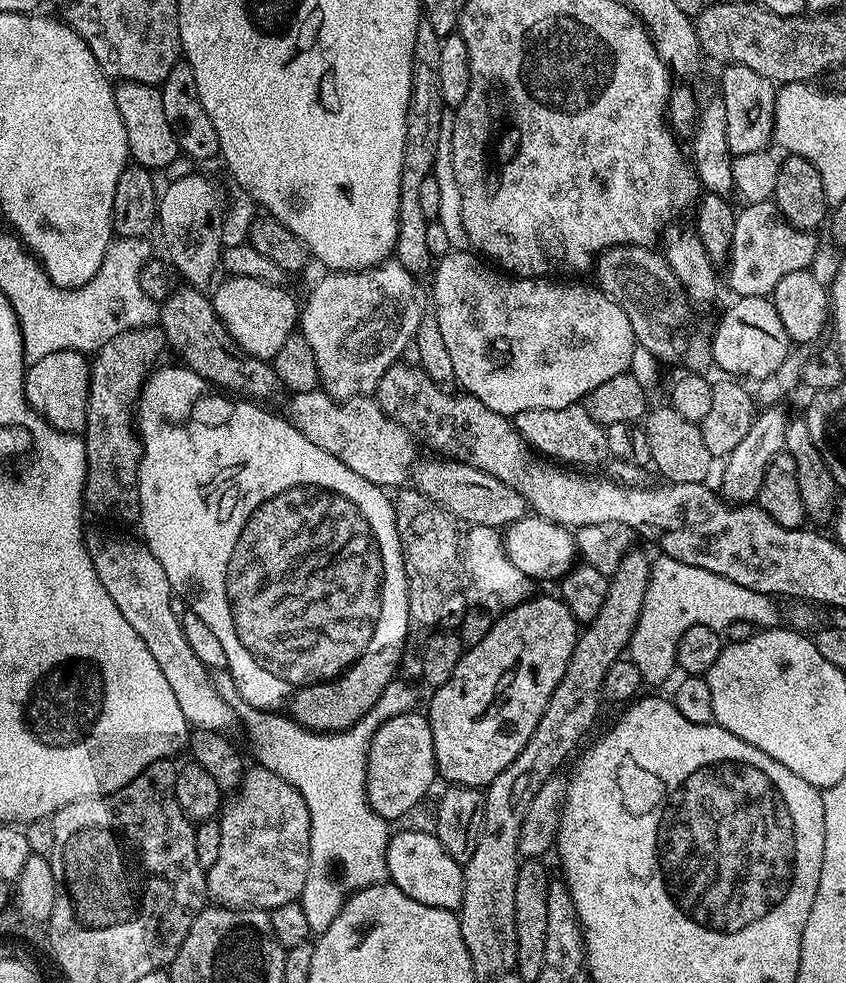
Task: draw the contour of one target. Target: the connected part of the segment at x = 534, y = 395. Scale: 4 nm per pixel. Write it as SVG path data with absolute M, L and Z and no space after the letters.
M452 250L448 255L439 257L435 265L436 281L432 284L432 292L436 295L436 309L434 309L436 325L442 330L446 350L450 350L450 362L454 362L456 380L464 387L461 389L467 395L478 398L487 408L498 414L515 418L522 410L535 408L558 410L562 406L579 404L590 394L590 390L594 390L594 386L602 386L602 382L610 382L610 378L618 378L618 374L629 371L631 356L637 346L630 318L626 318L623 310L605 292L601 292L599 287L587 288L584 284L551 284L548 278L509 278L495 267L485 266L483 263L473 266L472 255L473 253L468 250Z

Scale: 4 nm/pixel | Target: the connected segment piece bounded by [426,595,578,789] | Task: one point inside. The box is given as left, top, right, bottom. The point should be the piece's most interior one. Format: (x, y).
(481, 717)

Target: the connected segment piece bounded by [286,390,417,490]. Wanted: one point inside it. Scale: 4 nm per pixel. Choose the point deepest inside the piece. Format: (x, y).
(358, 432)

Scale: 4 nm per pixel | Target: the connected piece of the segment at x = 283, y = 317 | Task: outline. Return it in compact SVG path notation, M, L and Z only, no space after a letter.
M228 276L220 285L215 285L216 293L210 296L210 303L226 330L251 356L271 361L278 354L282 342L290 338L298 328L298 300L287 292L287 287L258 282L255 278Z

